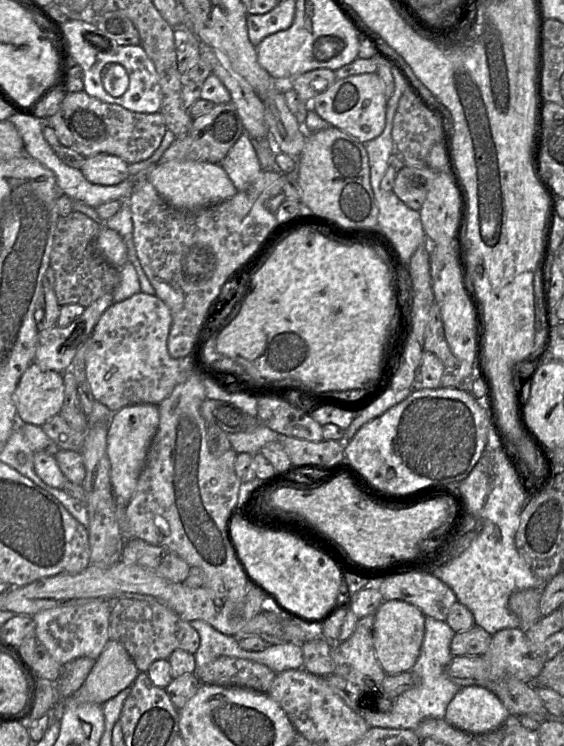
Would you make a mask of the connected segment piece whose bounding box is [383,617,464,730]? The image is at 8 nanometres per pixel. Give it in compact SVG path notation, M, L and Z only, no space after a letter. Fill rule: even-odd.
M431 617L425 619L425 634L423 643L421 646L419 657L410 671L418 676L418 685L403 692L398 697L393 699L391 710L388 712L388 718L383 719L394 719L392 721L395 729L410 729L414 730L423 720L434 718L443 719L445 717L446 709L454 698L454 696L464 687L458 686L446 673L446 667L453 659L453 655L450 650L450 645L455 632L445 621L438 621Z

